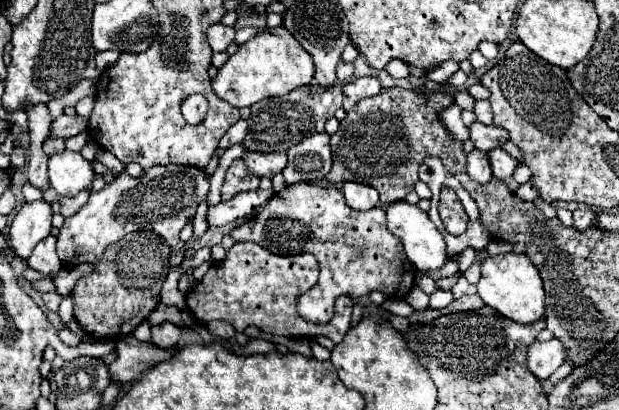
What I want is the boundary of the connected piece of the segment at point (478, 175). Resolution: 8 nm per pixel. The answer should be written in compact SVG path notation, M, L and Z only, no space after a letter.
M475 148L473 152L469 152L469 156L467 156L467 174L469 174L473 180L481 182L481 184L487 184L487 182L493 178L487 152L477 150L477 148Z

